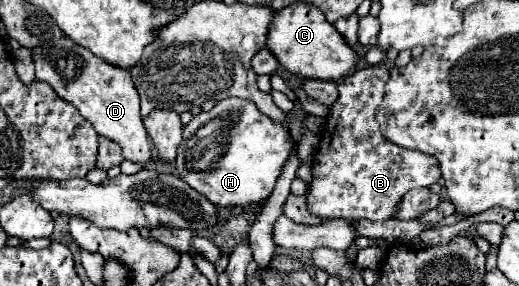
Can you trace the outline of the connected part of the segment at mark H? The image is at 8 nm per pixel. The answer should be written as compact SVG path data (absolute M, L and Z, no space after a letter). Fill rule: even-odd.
M228 98L184 126L176 170L184 182L216 206L248 206L272 194L292 152L294 140L288 126L262 114L250 100Z

